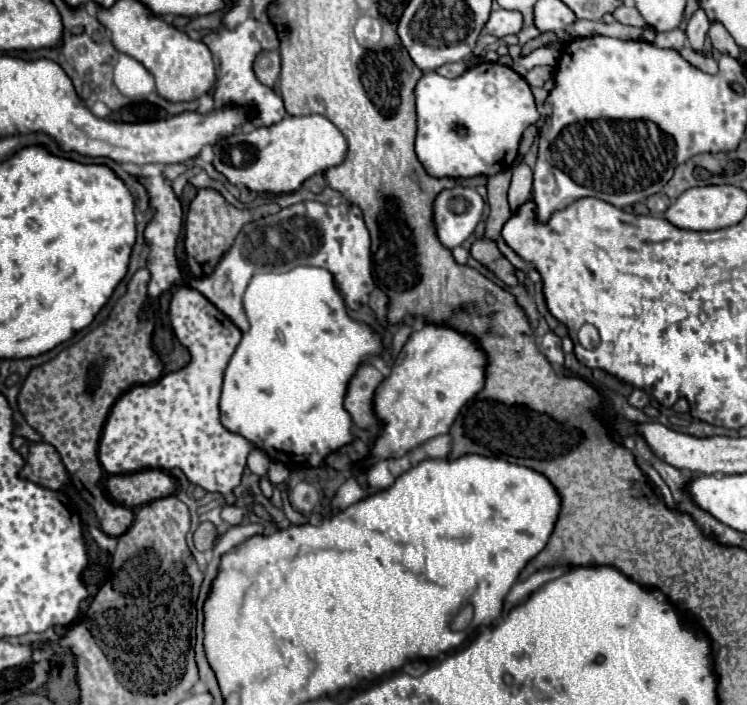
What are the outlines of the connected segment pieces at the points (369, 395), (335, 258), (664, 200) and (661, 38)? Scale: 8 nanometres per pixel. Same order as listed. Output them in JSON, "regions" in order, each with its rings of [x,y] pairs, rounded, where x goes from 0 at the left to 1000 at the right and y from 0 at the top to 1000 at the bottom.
{"regions":[[[[485,516],[479,522],[477,533],[471,536],[461,576],[469,584],[469,590],[479,607],[490,610],[495,604],[509,601],[503,593],[498,567],[501,567],[501,553],[511,539],[514,539],[514,533],[498,516]]],[[[399,287],[372,304],[335,315],[319,332],[313,349],[292,372],[289,383],[276,394],[257,394],[254,406],[273,417],[286,434],[292,434],[324,471],[332,471],[332,451],[324,434],[327,411],[343,386],[383,386],[402,374],[431,377],[447,389],[450,406],[458,414],[463,434],[479,440],[495,423],[501,411],[498,372],[495,372],[495,332],[485,312],[479,292],[466,287],[463,292],[434,292],[428,287]]],[[[876,275],[876,278],[870,278],[870,281],[865,284],[865,292],[870,295],[873,304],[889,304],[892,295],[897,292],[897,284],[894,284],[894,278],[889,278],[889,275]]],[[[910,40],[897,43],[897,45],[881,45],[876,54],[876,62],[884,68],[902,68],[910,74],[913,65],[918,62],[918,48]]]]}

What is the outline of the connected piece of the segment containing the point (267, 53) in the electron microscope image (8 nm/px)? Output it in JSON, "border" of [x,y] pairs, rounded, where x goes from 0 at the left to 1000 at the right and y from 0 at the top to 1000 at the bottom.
{"border":[[[351,71],[340,85],[340,105],[353,122],[367,125],[375,108],[375,77],[369,71]]]}

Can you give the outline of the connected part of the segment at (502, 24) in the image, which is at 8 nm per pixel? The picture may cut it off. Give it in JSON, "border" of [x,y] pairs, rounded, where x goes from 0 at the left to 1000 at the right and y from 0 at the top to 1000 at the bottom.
{"border":[[[661,14],[656,28],[651,31],[651,45],[667,51],[667,54],[675,54],[680,48],[693,48],[701,37],[701,23],[696,23],[696,17],[691,14]]]}

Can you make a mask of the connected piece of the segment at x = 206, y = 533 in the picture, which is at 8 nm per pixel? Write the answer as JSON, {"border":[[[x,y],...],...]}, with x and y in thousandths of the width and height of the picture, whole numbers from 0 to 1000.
{"border":[[[270,740],[265,746],[265,752],[260,755],[260,772],[262,772],[262,777],[270,780],[270,783],[284,780],[289,757],[292,757],[292,752],[289,752],[289,746],[284,740]]]}

